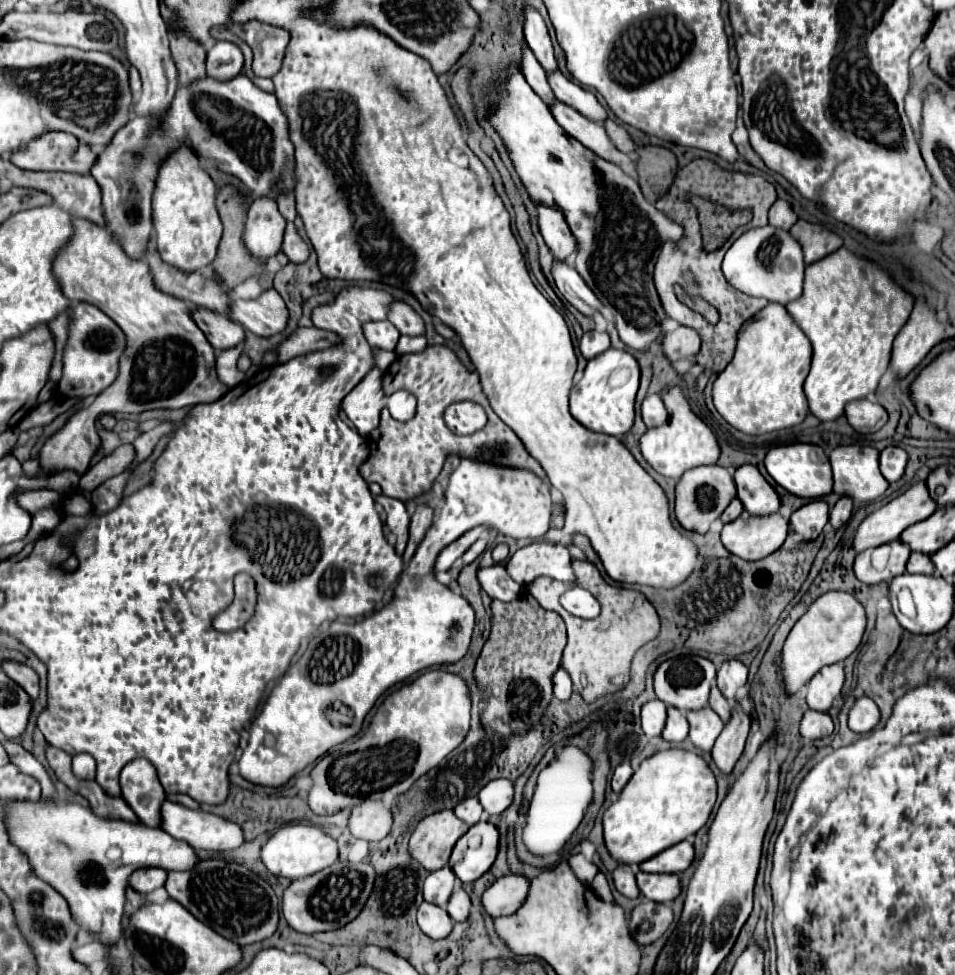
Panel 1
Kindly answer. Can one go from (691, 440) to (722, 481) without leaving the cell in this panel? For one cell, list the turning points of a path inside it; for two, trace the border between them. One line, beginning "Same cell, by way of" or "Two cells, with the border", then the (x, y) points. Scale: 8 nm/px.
Two cells, with the border (675, 481), (678, 481), (680, 479), (680, 476), (683, 476), (688, 470), (691, 470), (692, 468), (697, 468), (703, 465), (717, 464)

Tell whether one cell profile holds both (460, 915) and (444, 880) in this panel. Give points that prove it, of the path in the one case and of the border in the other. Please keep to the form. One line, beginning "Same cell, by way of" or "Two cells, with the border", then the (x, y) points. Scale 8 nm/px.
Two cells, with the border (445, 909), (445, 907), (448, 905), (449, 899), (452, 897), (455, 888), (455, 883), (457, 883), (458, 880)

